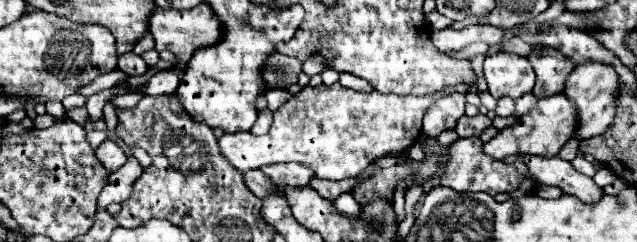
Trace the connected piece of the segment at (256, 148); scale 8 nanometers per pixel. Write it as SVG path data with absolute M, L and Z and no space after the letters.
M340 83L330 87L304 87L274 111L274 121L266 135L224 133L218 147L228 163L240 173L274 163L298 161L308 165L320 179L358 177L374 159L404 153L414 145L420 137L426 109L440 97L442 93L428 97L396 97L376 91L358 93Z

